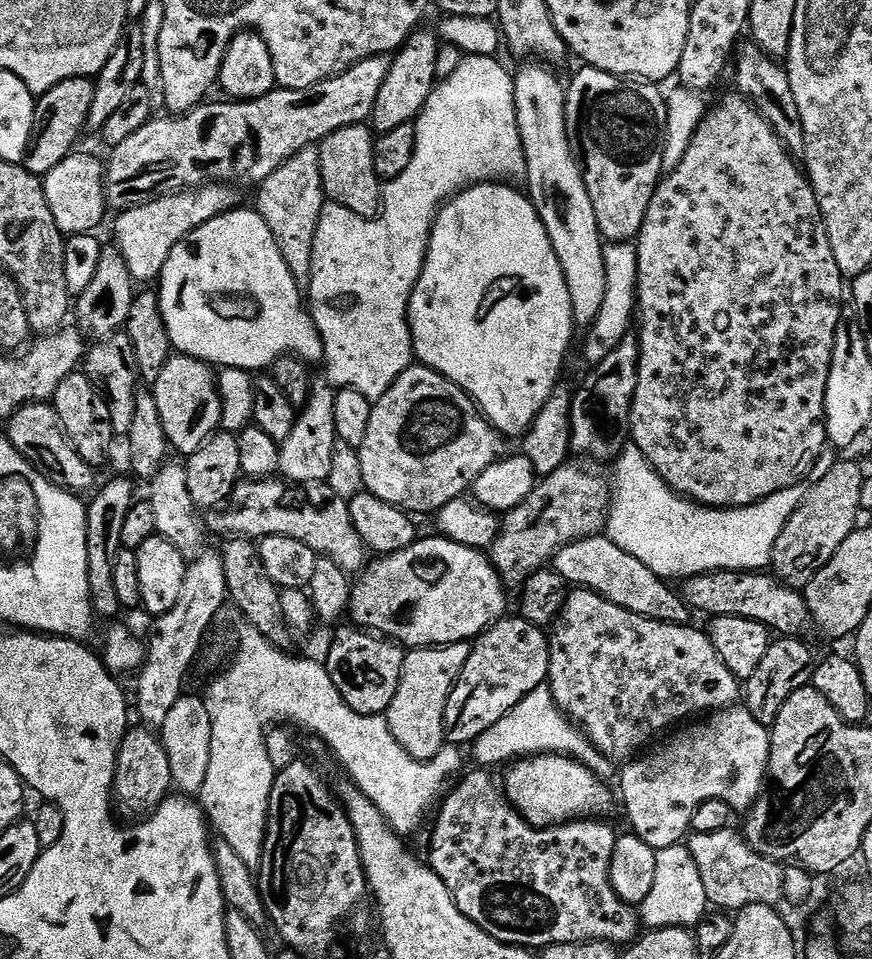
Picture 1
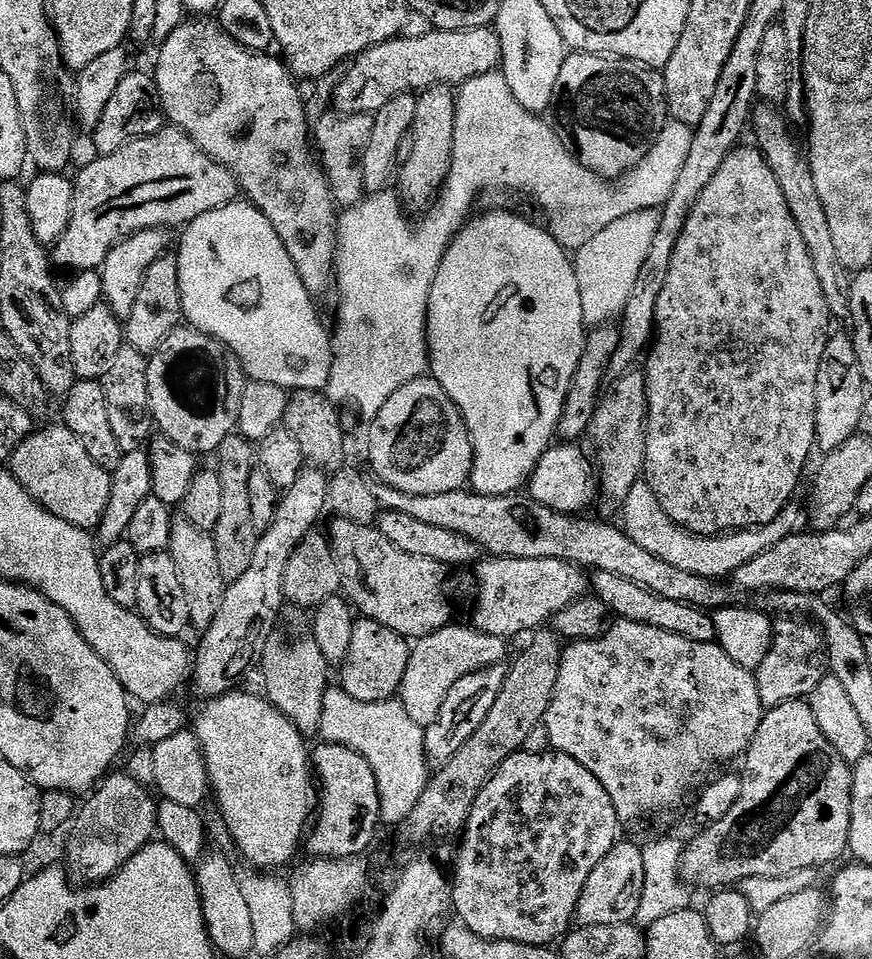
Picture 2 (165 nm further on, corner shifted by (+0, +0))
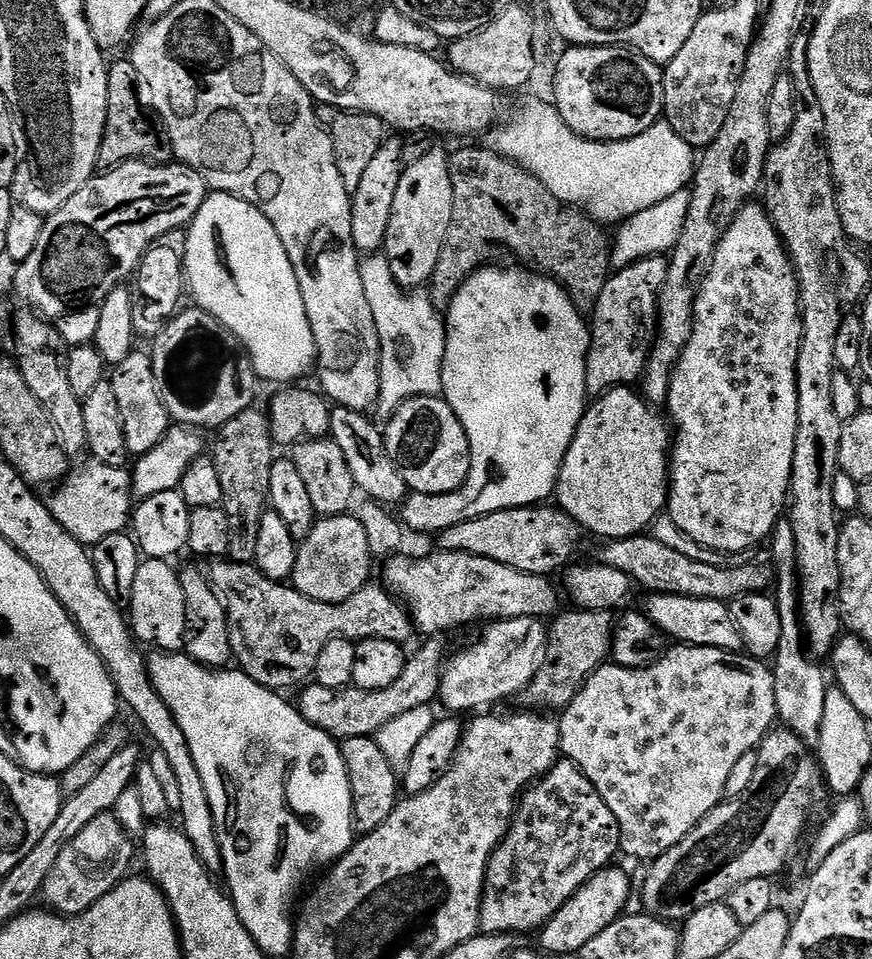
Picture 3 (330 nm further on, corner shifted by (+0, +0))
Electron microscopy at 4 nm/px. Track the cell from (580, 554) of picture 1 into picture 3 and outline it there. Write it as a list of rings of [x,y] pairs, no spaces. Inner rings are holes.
[[[652,594],[647,597],[646,615],[654,627],[659,628],[669,641],[680,646],[713,648],[723,652],[739,653],[744,647],[734,626],[731,607],[723,600],[710,598],[690,598],[674,594]]]

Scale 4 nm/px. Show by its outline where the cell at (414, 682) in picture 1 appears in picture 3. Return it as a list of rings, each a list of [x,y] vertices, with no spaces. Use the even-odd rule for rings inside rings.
[[[527,616],[498,620],[487,628],[488,633],[469,652],[458,653],[444,665],[438,700],[452,711],[449,713],[476,714],[511,696],[519,697],[548,659],[548,628],[543,619]]]

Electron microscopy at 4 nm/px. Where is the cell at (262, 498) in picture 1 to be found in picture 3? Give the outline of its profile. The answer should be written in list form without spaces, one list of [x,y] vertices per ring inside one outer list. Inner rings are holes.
[[[437,551],[436,556],[428,556],[425,560],[407,560],[407,555],[397,554],[387,561],[388,564],[384,568],[384,577],[382,577],[383,583],[386,585],[389,592],[400,602],[402,602],[404,608],[407,609],[408,615],[412,617],[412,623],[417,633],[425,632],[423,635],[428,638],[436,638],[441,634],[440,632],[452,632],[455,628],[464,628],[467,624],[472,624],[475,620],[486,620],[485,622],[495,622],[498,620],[513,620],[514,618],[526,618],[527,616],[534,616],[537,618],[552,618],[561,611],[562,605],[560,605],[560,596],[562,600],[562,594],[556,590],[553,582],[546,576],[528,576],[525,572],[519,572],[514,570],[510,566],[502,566],[502,562],[494,562],[490,558],[478,558],[477,556],[471,556],[465,552],[441,552]]]

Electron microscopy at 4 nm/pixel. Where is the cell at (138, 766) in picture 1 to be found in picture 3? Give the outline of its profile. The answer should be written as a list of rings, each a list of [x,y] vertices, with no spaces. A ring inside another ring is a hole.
[[[104,812],[94,818],[82,829],[76,838],[61,850],[58,860],[54,862],[54,870],[44,883],[42,900],[53,913],[64,918],[81,916],[98,898],[110,894],[127,877],[132,862],[133,837],[127,836],[124,828],[111,812]]]

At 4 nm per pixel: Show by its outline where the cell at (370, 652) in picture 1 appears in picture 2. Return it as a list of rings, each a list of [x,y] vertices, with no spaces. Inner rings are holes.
[[[357,619],[354,639],[350,642],[350,654],[346,654],[344,663],[339,669],[339,672],[341,671],[339,683],[344,692],[358,702],[369,704],[391,700],[400,691],[400,683],[406,674],[411,653],[409,641],[394,634],[394,630],[386,630],[386,626],[373,620]]]

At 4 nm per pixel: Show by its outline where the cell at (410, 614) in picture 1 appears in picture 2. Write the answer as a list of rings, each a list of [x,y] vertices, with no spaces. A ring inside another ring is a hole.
[[[484,558],[475,565],[476,584],[480,589],[476,592],[476,621],[474,627],[478,632],[491,636],[509,638],[520,636],[523,632],[535,633],[543,629],[558,614],[558,610],[566,610],[575,600],[586,592],[586,576],[575,564],[567,564],[558,558]]]

